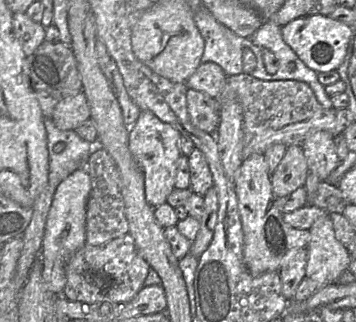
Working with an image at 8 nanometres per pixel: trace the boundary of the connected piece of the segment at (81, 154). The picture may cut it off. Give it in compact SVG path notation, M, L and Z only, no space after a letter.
M43 119L49 159L48 186L57 186L76 170L85 167L94 144L81 139L75 131L59 130L51 119Z

